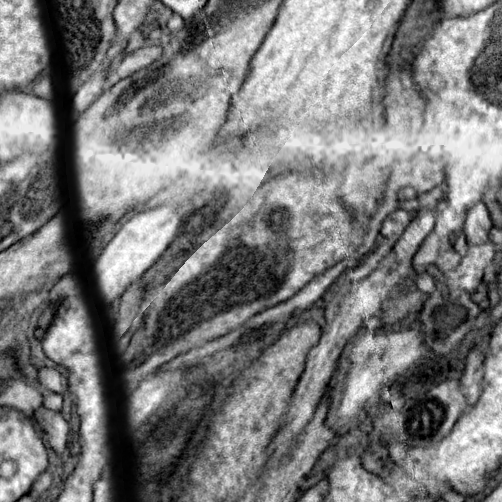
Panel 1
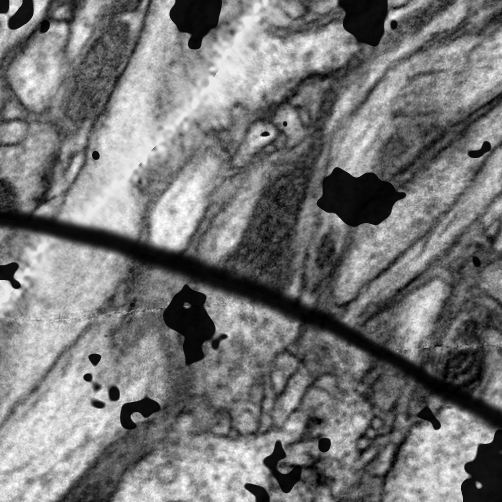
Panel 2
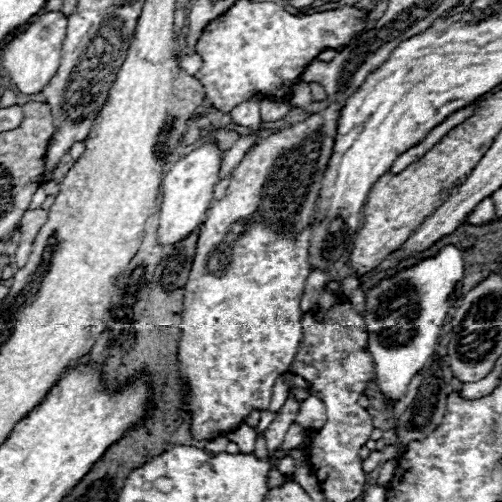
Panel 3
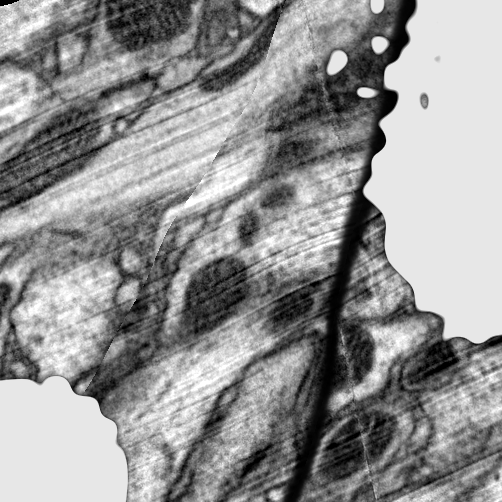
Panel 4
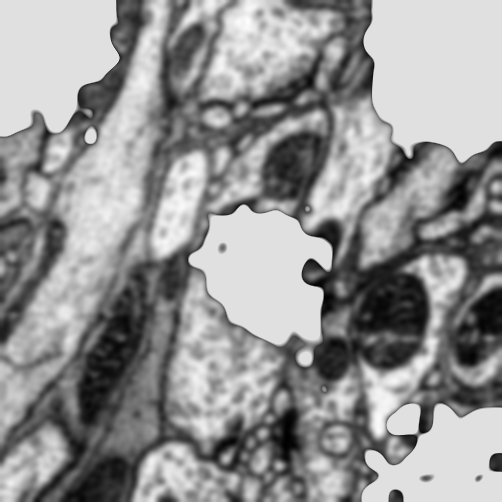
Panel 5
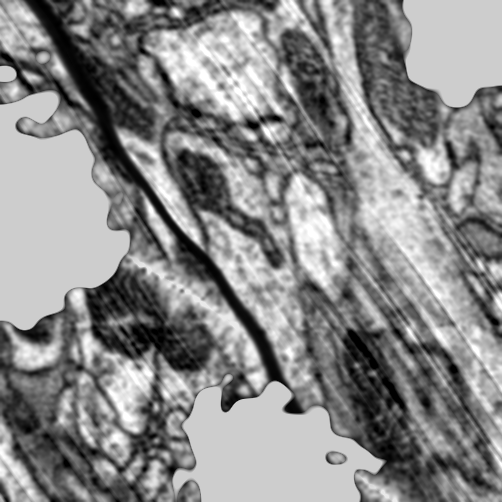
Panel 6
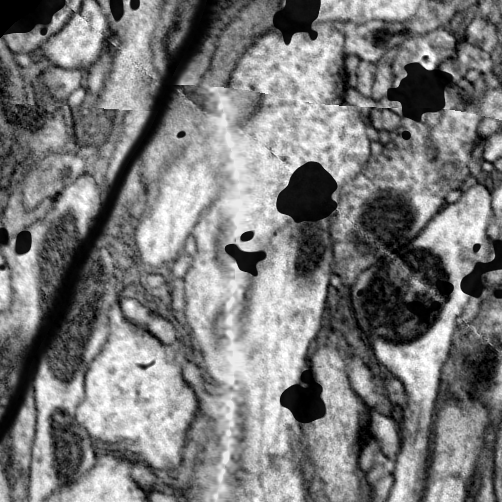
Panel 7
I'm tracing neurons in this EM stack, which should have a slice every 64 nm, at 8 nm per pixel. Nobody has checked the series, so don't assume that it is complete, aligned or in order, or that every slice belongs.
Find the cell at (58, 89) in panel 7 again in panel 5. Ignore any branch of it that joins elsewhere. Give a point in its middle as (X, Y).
(0, 267)

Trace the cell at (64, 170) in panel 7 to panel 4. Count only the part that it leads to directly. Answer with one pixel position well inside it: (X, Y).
(178, 72)

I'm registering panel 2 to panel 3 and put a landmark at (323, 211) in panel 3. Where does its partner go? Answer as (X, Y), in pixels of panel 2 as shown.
(309, 238)

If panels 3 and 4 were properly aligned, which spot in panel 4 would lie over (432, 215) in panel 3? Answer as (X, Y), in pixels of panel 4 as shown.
(280, 423)

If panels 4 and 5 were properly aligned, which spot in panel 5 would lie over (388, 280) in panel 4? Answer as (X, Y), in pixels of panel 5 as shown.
(329, 401)

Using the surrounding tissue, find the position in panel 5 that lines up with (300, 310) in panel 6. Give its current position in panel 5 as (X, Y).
(184, 294)

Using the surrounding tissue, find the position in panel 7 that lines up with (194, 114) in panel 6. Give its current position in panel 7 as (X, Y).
(190, 384)

